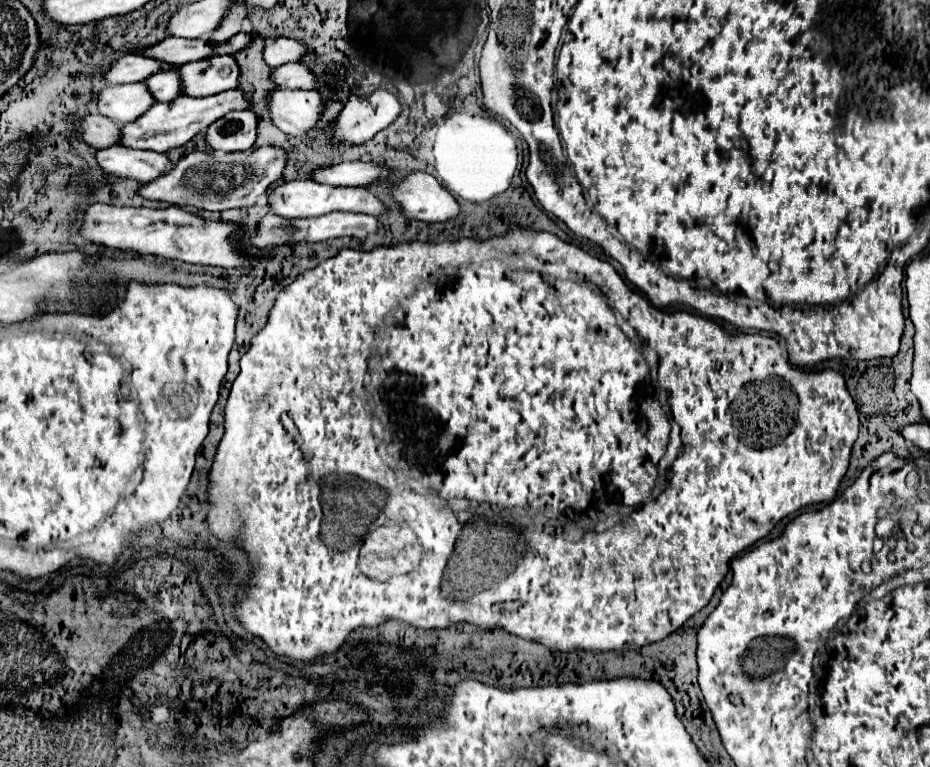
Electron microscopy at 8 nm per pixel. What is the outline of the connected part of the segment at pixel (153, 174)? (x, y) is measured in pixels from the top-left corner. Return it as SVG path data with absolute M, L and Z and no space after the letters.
M110 147L96 153L100 167L112 175L136 179L136 181L154 181L158 175L168 173L172 163L166 153L156 153L150 149L128 149L128 147Z

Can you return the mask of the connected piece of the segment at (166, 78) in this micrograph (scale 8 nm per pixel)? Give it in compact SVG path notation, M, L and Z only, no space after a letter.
M164 71L148 77L146 85L152 89L156 101L174 101L182 95L182 77L176 71Z

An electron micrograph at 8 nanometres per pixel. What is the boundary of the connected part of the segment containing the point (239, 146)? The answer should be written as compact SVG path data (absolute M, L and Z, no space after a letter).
M232 111L204 131L206 143L214 151L246 151L258 137L258 121L254 111Z

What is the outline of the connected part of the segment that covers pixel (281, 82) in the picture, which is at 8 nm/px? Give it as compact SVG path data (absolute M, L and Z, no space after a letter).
M286 63L274 69L274 81L278 87L290 89L316 89L318 79L312 69L304 63Z

